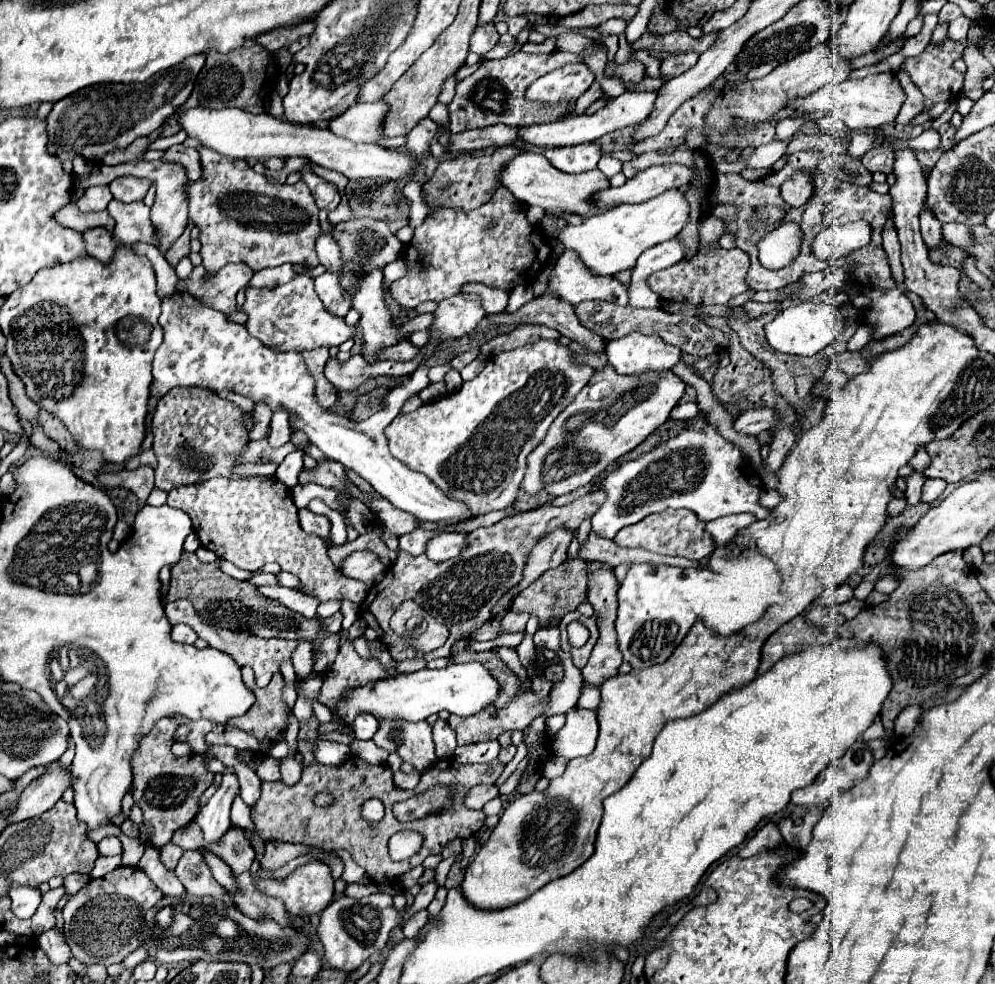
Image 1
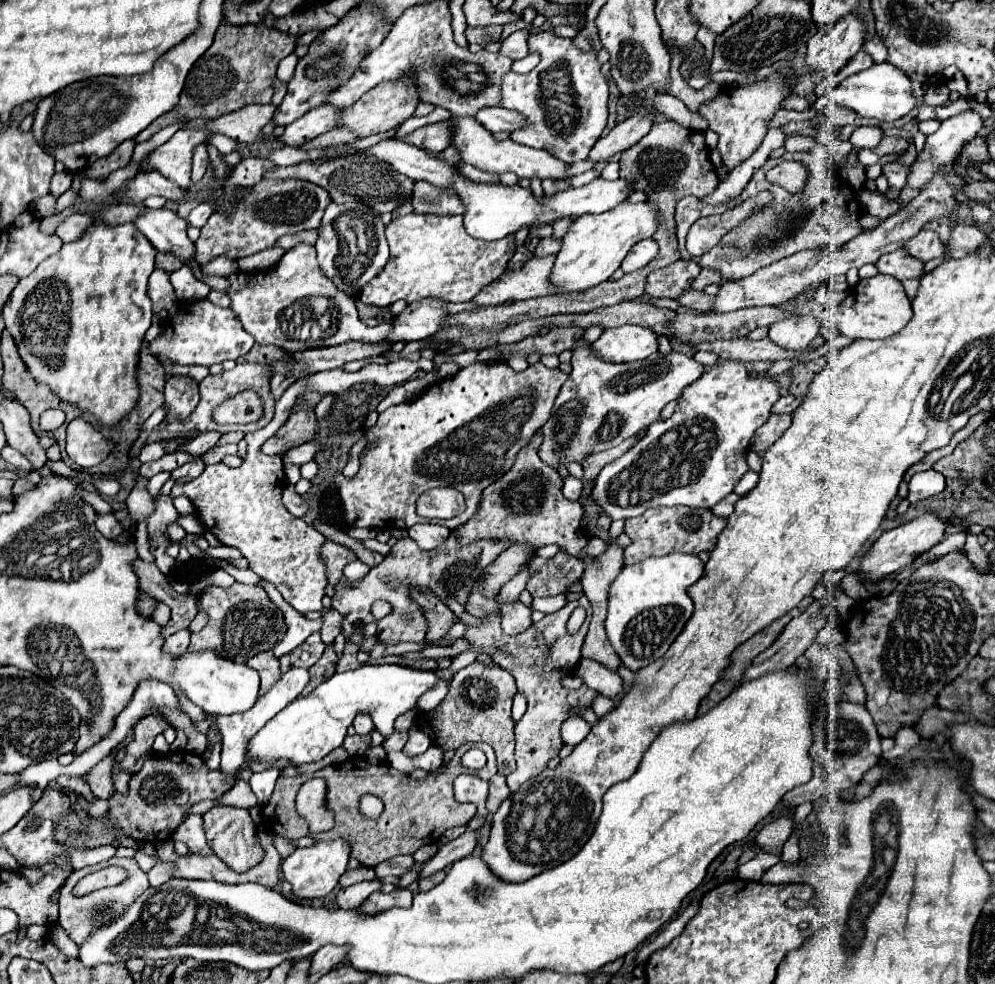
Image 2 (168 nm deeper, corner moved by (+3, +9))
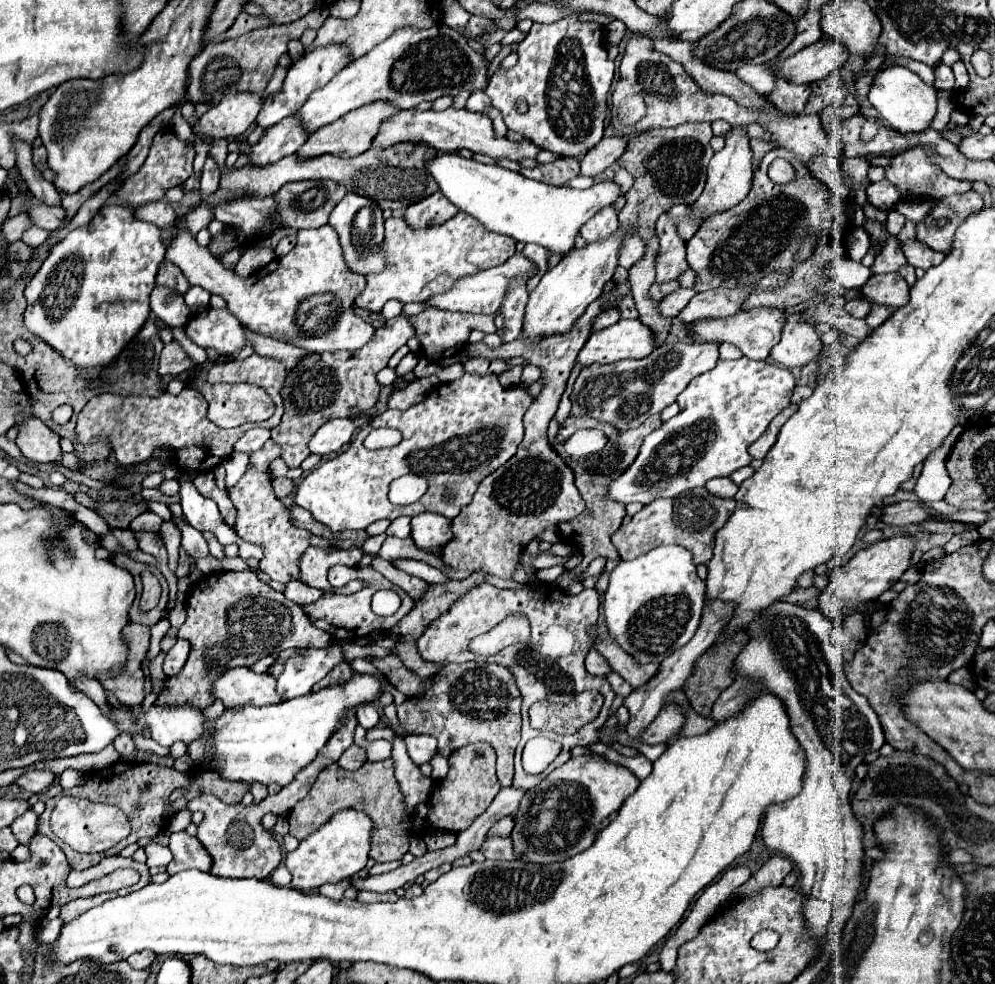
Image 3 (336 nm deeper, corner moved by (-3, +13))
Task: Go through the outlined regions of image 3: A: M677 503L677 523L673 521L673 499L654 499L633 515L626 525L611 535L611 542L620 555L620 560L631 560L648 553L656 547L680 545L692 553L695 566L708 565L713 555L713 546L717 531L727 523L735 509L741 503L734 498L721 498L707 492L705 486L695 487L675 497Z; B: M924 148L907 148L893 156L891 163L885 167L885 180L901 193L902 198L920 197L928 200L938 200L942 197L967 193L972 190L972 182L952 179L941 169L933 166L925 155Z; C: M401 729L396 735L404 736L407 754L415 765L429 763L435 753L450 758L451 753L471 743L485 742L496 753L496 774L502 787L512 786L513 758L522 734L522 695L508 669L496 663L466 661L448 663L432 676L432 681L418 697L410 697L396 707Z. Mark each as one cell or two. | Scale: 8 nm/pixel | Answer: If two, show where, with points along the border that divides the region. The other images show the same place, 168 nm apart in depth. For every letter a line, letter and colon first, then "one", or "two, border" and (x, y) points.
A: one
B: one
C: two, border (404, 736), (406, 734), (418, 733), (430, 734), (437, 742), (438, 752)

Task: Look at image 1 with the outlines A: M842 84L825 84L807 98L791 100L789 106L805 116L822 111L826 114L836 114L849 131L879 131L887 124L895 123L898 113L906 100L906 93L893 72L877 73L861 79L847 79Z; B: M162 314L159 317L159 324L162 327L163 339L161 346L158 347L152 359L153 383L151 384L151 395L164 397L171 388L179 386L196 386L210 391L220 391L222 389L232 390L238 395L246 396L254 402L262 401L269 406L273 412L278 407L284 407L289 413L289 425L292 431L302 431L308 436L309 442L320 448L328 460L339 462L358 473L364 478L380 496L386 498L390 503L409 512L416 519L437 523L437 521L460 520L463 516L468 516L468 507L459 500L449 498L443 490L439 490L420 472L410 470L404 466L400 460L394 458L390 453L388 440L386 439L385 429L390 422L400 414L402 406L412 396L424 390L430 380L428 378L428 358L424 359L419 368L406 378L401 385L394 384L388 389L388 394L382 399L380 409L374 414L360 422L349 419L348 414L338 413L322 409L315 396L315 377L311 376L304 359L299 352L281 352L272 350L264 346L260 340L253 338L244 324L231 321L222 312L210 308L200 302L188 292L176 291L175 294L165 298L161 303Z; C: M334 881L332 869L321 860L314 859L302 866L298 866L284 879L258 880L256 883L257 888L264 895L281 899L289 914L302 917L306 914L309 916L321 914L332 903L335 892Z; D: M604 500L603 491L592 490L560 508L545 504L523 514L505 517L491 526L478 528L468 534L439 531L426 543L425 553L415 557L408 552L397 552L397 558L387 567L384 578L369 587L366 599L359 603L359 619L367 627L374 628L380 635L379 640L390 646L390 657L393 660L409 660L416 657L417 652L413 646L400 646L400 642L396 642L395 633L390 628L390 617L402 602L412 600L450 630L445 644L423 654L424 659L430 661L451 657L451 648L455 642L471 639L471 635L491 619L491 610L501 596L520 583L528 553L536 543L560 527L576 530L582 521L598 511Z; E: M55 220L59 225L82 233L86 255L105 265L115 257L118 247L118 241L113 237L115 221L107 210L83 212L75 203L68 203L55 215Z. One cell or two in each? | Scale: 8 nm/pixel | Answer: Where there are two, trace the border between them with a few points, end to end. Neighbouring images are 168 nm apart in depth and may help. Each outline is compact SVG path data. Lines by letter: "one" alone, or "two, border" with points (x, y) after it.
A: one
B: one
C: one
D: two, border (467, 534), (466, 544), (453, 558), (434, 561), (425, 553)
E: two, border (81, 232), (88, 228), (100, 226), (112, 233)

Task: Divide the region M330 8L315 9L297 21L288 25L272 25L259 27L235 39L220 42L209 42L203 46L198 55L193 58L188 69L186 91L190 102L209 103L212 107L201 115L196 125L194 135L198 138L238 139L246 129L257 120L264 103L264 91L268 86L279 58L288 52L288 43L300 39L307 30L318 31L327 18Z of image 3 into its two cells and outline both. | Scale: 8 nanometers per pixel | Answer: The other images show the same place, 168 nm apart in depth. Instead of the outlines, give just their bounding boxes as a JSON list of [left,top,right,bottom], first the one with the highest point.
[[186,8,330,106],[194,93,264,139]]

